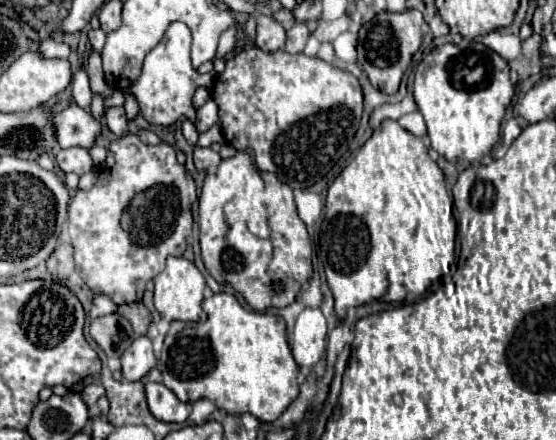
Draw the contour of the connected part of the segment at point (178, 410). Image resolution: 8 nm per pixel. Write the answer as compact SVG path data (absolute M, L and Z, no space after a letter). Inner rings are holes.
M146 382L146 398L148 398L148 406L154 418L162 422L182 424L190 414L190 404L180 402L176 394L170 388L166 388L164 384Z

